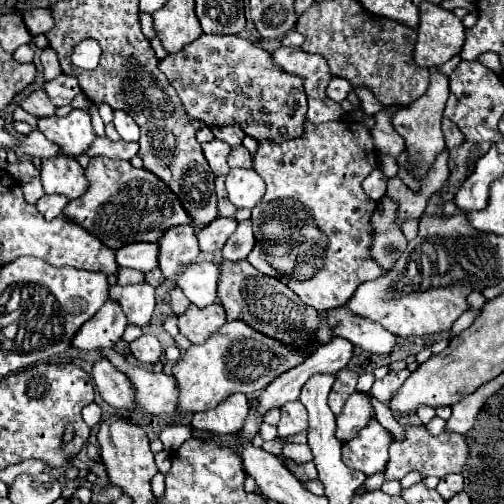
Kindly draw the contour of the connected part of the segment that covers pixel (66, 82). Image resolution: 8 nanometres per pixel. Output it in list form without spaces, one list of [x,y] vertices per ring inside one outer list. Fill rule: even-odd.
[[[64,73],[58,75],[56,79],[44,83],[44,91],[50,95],[50,99],[52,99],[52,103],[54,103],[56,107],[70,105],[72,99],[74,99],[78,93],[82,93],[78,79],[76,79],[74,75],[64,75]]]

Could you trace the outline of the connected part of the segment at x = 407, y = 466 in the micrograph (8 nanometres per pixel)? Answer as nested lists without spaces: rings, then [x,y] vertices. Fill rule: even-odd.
[[[406,425],[406,439],[392,439],[390,443],[390,459],[388,465],[384,469],[384,477],[386,481],[400,481],[406,473],[410,471],[418,471],[420,475],[428,477],[428,475],[436,475],[436,477],[444,477],[450,473],[462,473],[468,455],[470,455],[470,447],[464,439],[462,433],[450,433],[444,431],[440,435],[432,435],[426,425]]]

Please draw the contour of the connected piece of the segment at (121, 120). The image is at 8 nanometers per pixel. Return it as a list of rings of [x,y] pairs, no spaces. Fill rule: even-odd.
[[[114,111],[114,121],[112,123],[114,123],[116,131],[120,133],[120,137],[124,141],[138,141],[140,129],[138,129],[136,121],[130,115],[126,115],[124,111]]]

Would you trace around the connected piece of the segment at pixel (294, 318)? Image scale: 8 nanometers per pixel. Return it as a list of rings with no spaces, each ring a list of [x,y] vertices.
[[[246,259],[244,261],[222,261],[220,263],[220,281],[218,281],[218,297],[222,307],[226,309],[228,321],[242,319],[252,325],[256,331],[276,337],[280,341],[288,341],[290,345],[306,345],[308,337],[312,337],[312,325],[316,325],[318,311],[304,305],[296,293],[292,293],[284,283],[256,271]]]

